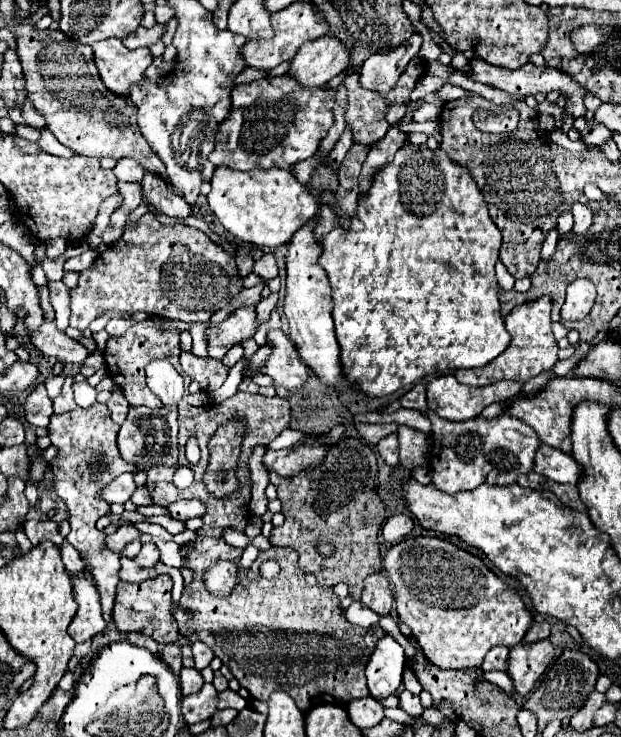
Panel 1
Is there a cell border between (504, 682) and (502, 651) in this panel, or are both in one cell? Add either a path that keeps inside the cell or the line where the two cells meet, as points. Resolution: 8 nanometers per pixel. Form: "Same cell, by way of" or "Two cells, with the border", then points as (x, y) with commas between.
Two cells, with the border (484, 671), (507, 671)

